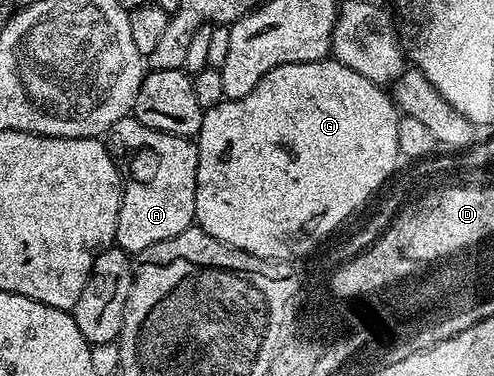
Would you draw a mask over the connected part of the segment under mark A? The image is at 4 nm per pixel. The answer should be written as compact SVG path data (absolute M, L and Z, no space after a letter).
M132 115L122 117L108 130L108 148L124 178L116 227L117 248L137 255L152 243L172 239L195 224L198 146L191 138L173 137L144 127Z

